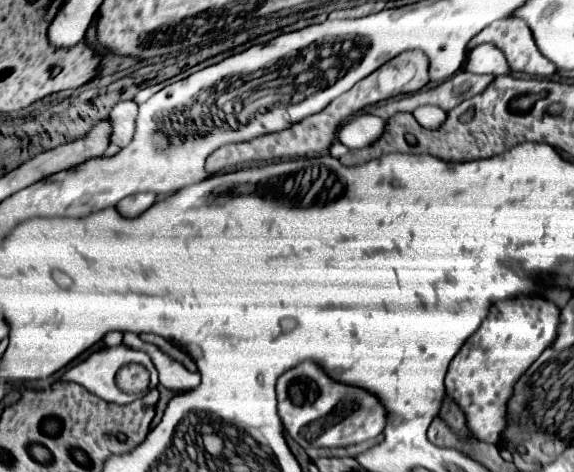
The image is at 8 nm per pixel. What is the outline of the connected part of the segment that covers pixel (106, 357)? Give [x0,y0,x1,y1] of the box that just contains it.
[61,345,159,405]

